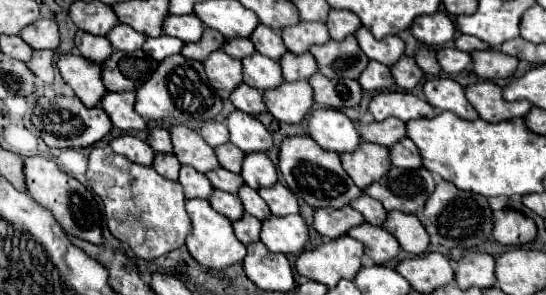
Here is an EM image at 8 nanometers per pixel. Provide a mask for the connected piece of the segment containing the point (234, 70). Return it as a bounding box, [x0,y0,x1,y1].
[202,51,242,93]

